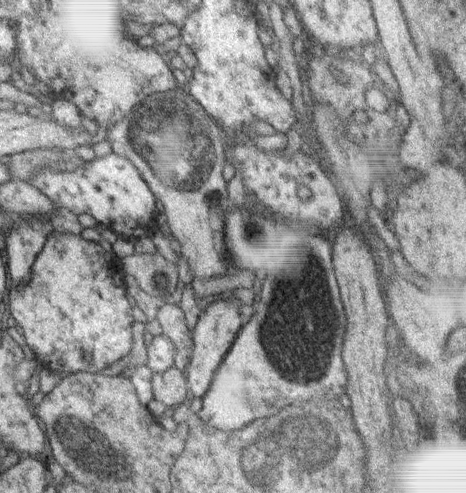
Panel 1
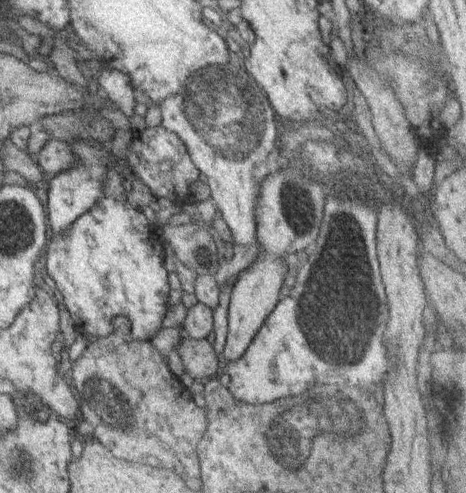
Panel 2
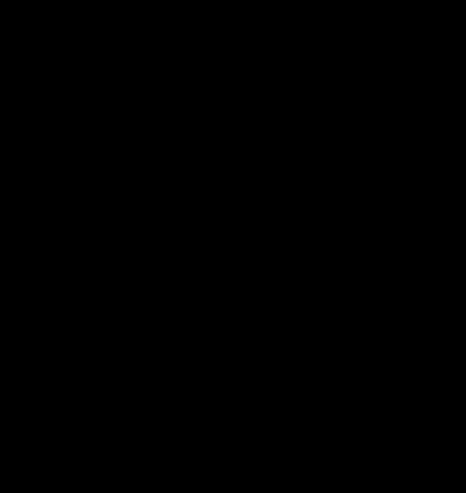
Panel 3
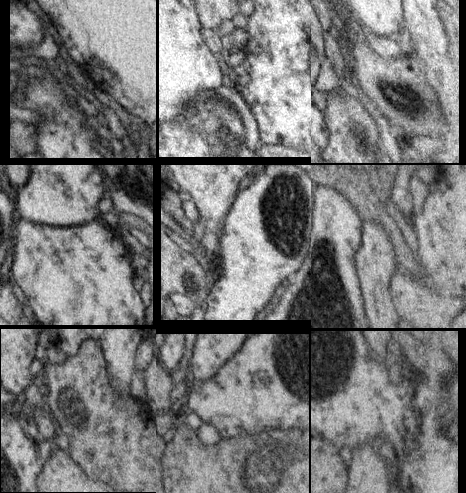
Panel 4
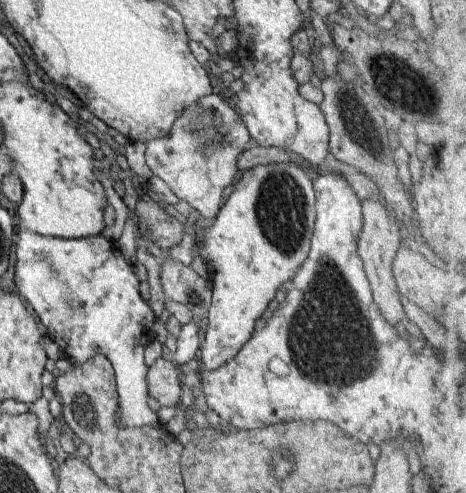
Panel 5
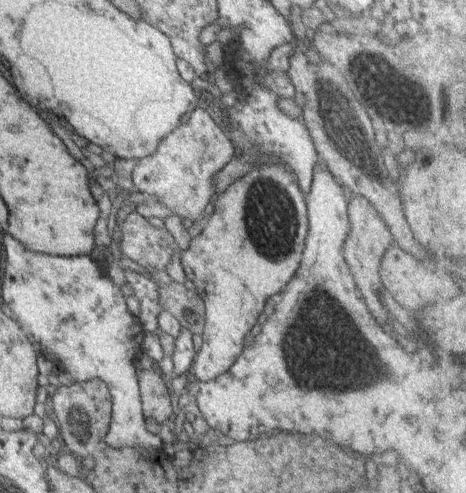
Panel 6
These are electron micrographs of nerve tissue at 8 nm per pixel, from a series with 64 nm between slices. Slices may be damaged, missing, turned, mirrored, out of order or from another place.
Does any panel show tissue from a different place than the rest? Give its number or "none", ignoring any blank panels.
none

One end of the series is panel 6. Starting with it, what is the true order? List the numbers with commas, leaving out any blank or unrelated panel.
6, 5, 4, 2, 1

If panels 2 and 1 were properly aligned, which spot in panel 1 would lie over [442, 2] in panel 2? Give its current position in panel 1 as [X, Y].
[385, 16]

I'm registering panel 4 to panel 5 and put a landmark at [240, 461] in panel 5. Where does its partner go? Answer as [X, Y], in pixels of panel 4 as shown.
[221, 469]

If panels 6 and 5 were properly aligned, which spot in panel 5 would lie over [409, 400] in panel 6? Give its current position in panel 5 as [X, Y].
[416, 394]

